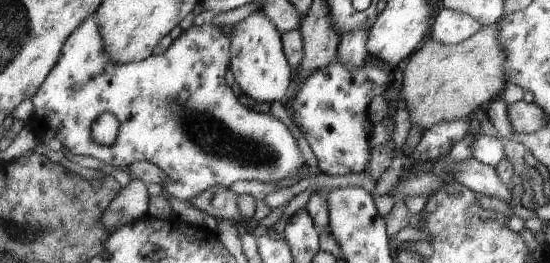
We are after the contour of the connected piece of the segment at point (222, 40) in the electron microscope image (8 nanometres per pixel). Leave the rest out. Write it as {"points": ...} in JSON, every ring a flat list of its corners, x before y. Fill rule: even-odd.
{"points":[[89,17,67,38,58,64,31,98,34,116,41,126,37,137,41,142,56,138,67,154,96,159,111,167,123,169,133,162,147,160,165,172,165,184,162,185,165,192,183,202,189,202,213,186,230,188,237,181,270,183,297,176,308,165,289,128,270,113,243,106,225,84,231,58,229,42,231,38,223,34,219,25,193,25,159,56,152,55,140,62,113,64,107,56,98,23],[103,112,113,114,121,122,119,136,111,146,101,146,91,138,91,124]]}

